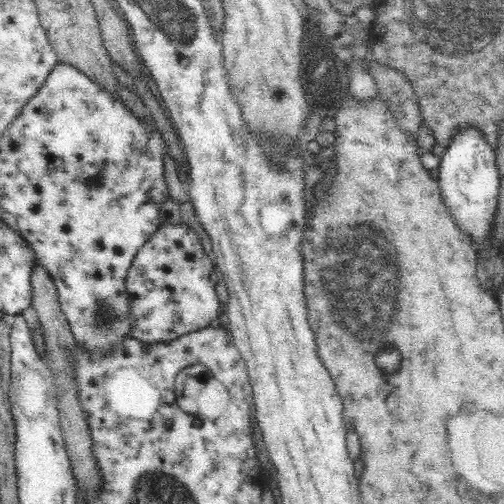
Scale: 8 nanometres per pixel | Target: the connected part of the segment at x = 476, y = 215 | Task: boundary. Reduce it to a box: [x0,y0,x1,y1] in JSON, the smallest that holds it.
[439,125,500,246]

